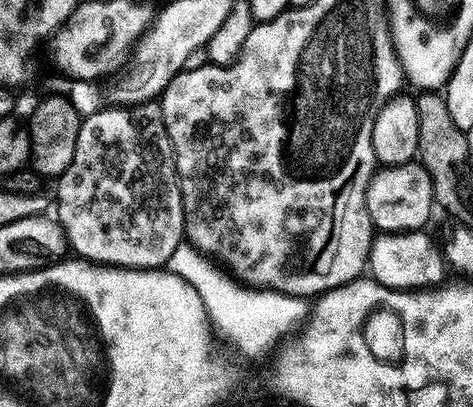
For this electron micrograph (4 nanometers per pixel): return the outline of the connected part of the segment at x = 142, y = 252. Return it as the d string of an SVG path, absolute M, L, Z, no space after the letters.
M149 102L147 104L133 104L131 106L104 106L101 107L99 112L90 114L83 117L80 122L80 129L78 130L78 146L74 146L74 158L70 158L70 166L66 166L66 170L55 181L56 184L56 212L54 211L55 219L59 220L60 224L64 227L64 233L68 238L69 249L81 260L91 260L93 264L106 264L113 268L158 268L163 269L164 264L176 251L180 248L180 240L185 239L184 235L184 207L182 206L182 194L180 193L180 179L176 173L176 163L174 162L174 150L170 138L166 134L166 126L162 118L162 110L159 103Z

